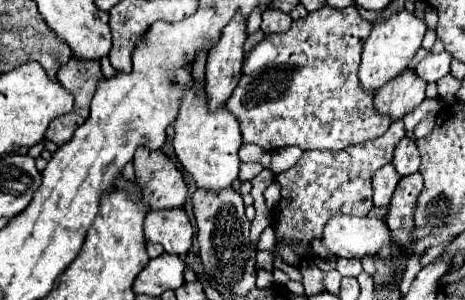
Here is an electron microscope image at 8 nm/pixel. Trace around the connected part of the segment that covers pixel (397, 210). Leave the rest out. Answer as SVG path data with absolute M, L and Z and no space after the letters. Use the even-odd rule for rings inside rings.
M413 173L409 177L401 177L391 197L385 223L389 225L393 239L399 243L409 243L407 239L409 233L413 233L413 213L421 189L423 189L423 177L421 173Z

